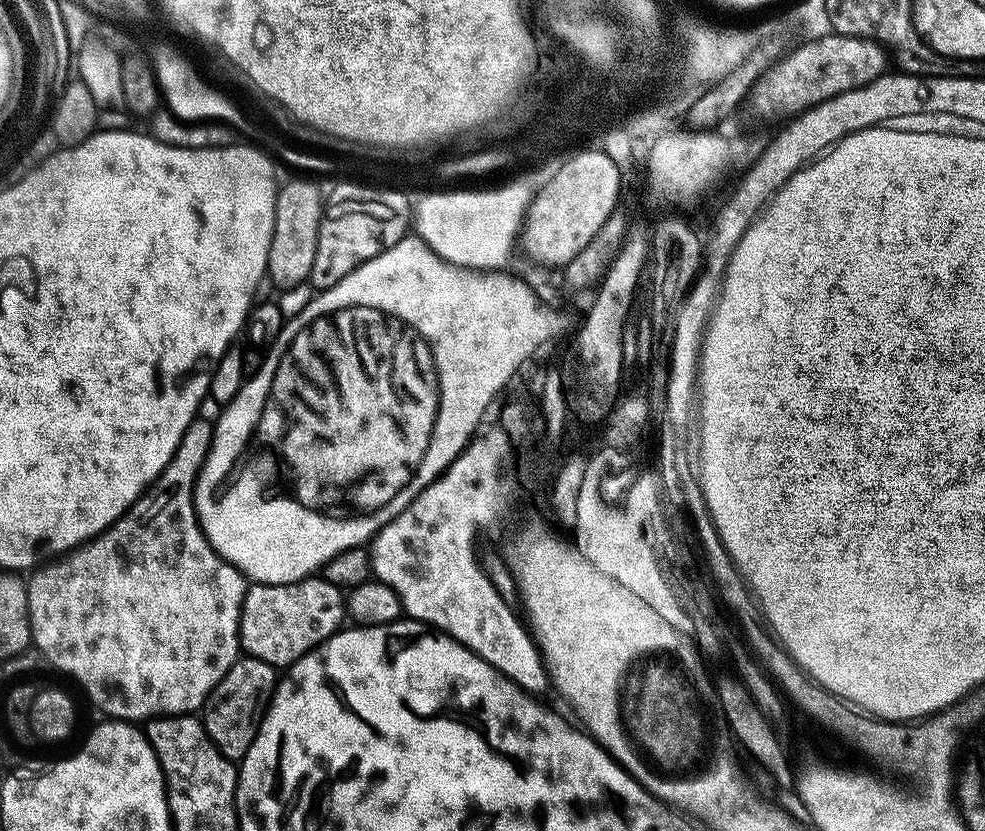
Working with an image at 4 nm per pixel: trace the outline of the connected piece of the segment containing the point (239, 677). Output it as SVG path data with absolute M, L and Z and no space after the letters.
M244 654L230 666L226 678L214 686L202 709L204 729L214 746L225 758L233 762L244 759L246 750L254 742L260 729L262 718L266 714L269 702L276 693L278 683L277 669L258 658Z

